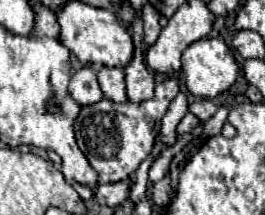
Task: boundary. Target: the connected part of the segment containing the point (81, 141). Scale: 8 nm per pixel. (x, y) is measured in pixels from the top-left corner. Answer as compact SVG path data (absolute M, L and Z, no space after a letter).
M171 77L155 87L155 97L149 101L113 103L103 99L95 105L81 107L81 113L73 125L77 145L103 183L115 183L131 177L131 173L139 167L139 163L151 153L155 137L159 133L159 121L163 119L163 113L167 113L169 103L175 99L177 93L179 83L177 79Z

